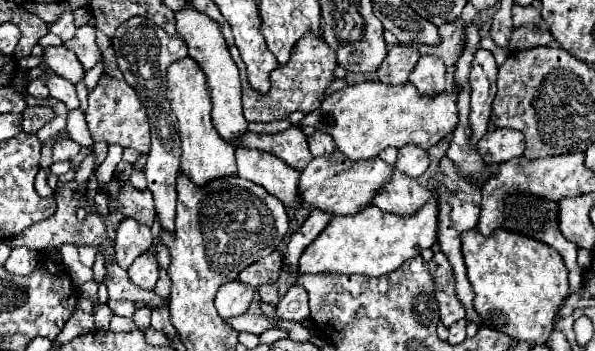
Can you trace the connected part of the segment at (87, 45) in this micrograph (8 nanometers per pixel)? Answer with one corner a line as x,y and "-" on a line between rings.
90,25
78,27
74,37
70,41
66,41
64,45
76,53
76,57
84,65
84,69
92,69
96,63
102,61
102,51
96,45
96,29

